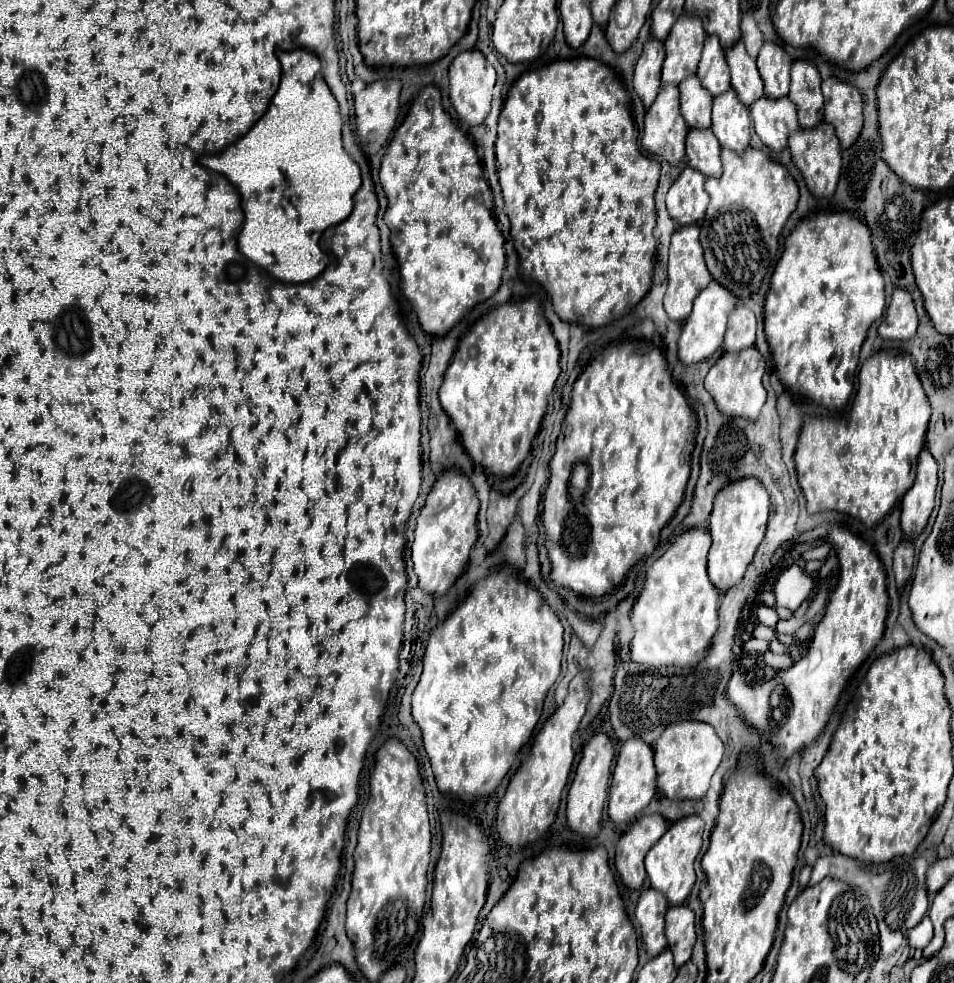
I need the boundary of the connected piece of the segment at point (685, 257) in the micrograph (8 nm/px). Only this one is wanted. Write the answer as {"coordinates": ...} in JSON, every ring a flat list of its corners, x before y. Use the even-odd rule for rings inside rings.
{"coordinates":[[686,225,674,231,672,243,670,243,670,259,668,259,668,291,664,297,664,309,666,315,674,321,684,321,690,311,692,311,692,301,694,297,712,281,706,263,704,263,704,255,702,255,702,247,698,241,698,225]]}

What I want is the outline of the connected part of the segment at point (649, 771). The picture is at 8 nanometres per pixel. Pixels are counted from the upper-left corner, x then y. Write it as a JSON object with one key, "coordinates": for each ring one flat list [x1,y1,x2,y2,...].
{"coordinates":[[630,737,622,743,612,783,610,783,610,799,608,799,608,815,614,823,626,823,634,821,640,811,650,803,650,799,656,795,656,769,654,769,654,751,644,741,638,741,638,737]]}

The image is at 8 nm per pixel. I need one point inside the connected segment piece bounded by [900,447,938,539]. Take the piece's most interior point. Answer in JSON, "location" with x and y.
{"location":[917,504]}

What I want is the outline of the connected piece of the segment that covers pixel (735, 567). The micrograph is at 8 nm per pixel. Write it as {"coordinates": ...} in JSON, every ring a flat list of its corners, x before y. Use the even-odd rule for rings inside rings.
{"coordinates":[[752,477,726,485,726,489,714,497,714,509,710,515,712,547,708,553,708,575,718,591,728,591,744,577,746,567,752,563,752,557,764,539,768,509,768,493,764,485,758,485]]}

